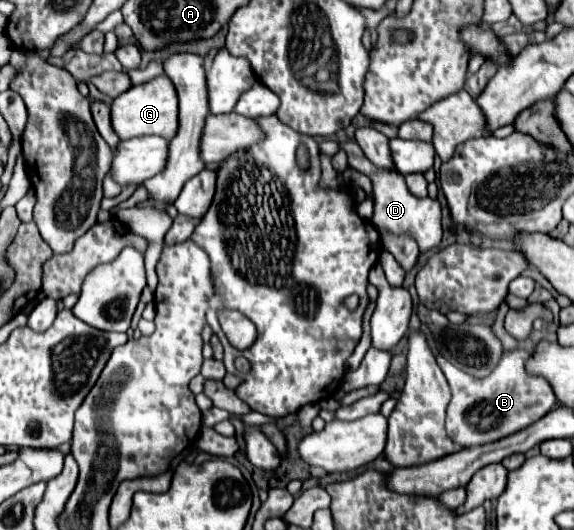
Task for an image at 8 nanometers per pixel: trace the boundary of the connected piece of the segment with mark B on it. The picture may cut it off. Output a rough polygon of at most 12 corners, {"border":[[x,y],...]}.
{"border":[[503,353],[483,379],[437,363],[451,387],[447,435],[463,447],[533,425],[555,405],[525,371]]}

